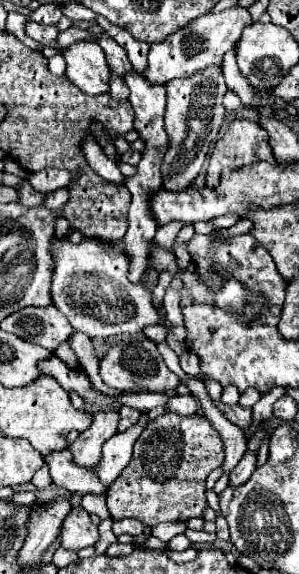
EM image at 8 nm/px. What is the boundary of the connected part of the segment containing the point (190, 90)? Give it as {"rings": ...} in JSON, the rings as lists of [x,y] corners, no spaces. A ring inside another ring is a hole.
{"rings":[[[221,67],[205,69],[195,73],[189,79],[173,79],[165,85],[167,89],[167,111],[165,111],[165,131],[169,135],[167,151],[163,153],[161,175],[163,187],[167,191],[183,191],[189,189],[195,177],[201,171],[203,159],[209,153],[211,141],[217,139],[219,129],[225,121],[223,95],[227,91],[225,79],[221,77]]]}

